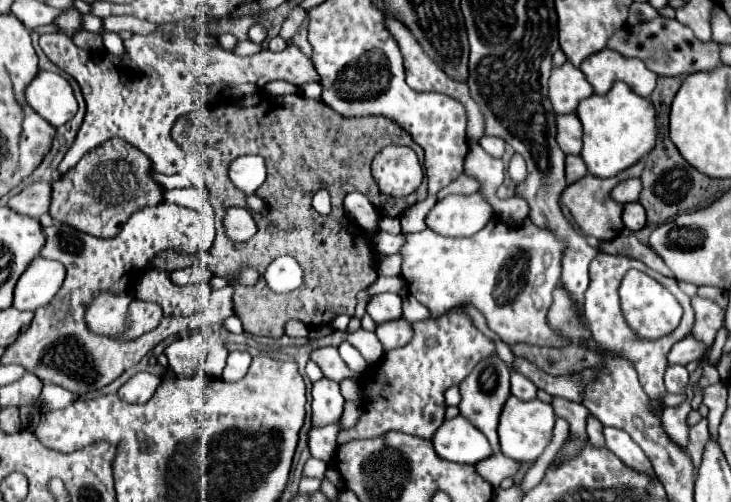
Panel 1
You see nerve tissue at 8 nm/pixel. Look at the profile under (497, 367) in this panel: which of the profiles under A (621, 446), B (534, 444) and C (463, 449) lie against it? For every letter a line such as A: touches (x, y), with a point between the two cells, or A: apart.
A: apart
B: touches (498, 423)
C: touches (478, 430)

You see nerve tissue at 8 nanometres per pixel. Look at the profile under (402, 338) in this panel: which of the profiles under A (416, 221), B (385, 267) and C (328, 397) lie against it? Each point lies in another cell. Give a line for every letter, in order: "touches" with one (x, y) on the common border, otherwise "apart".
A: apart
B: apart
C: apart

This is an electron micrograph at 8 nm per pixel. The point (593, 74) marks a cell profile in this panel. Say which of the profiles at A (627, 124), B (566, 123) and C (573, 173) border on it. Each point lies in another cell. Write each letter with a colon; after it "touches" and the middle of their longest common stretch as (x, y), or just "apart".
A: touches (627, 85)
B: apart
C: apart

